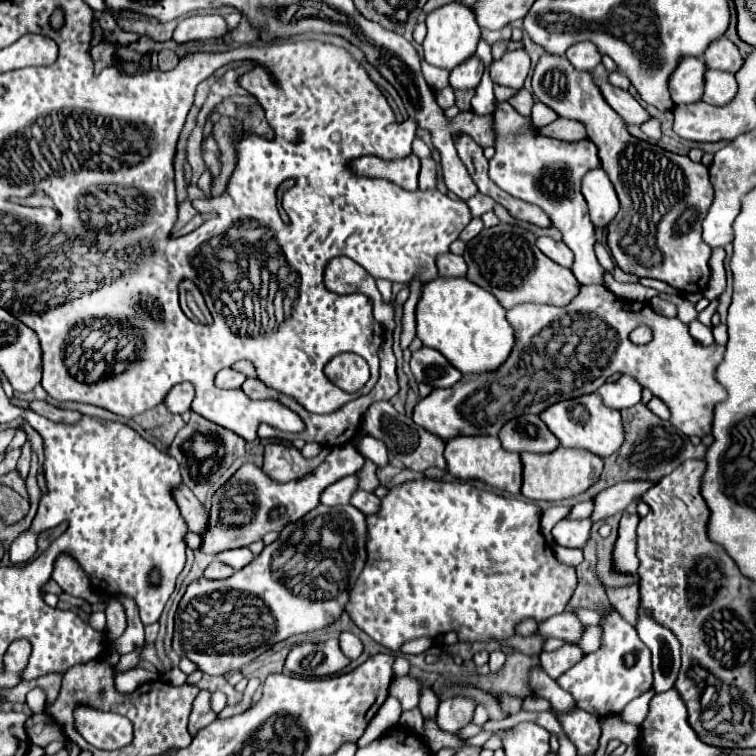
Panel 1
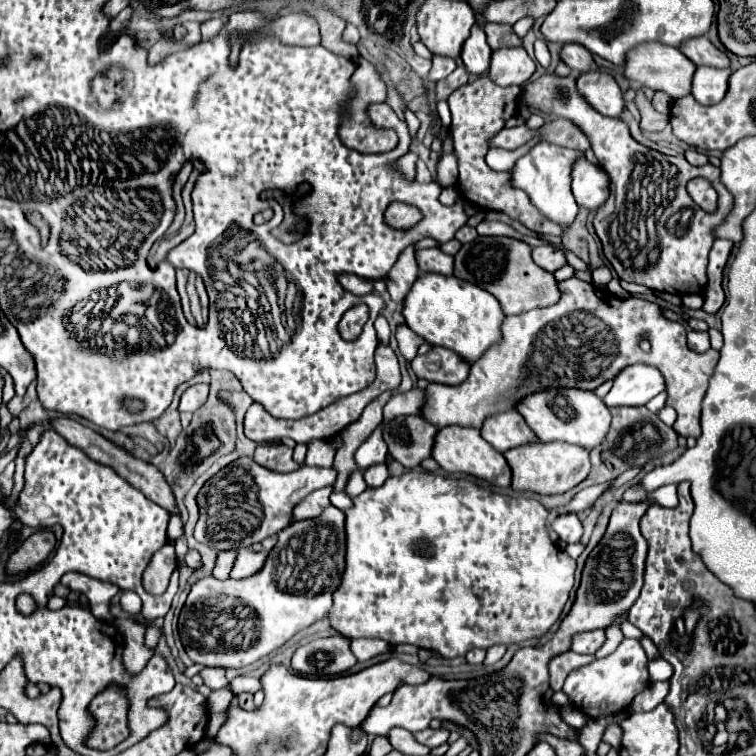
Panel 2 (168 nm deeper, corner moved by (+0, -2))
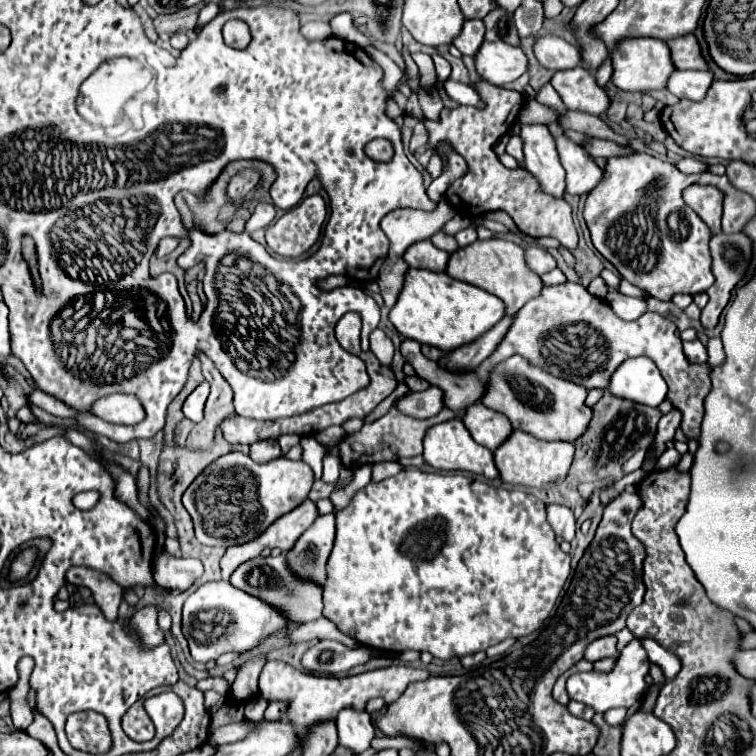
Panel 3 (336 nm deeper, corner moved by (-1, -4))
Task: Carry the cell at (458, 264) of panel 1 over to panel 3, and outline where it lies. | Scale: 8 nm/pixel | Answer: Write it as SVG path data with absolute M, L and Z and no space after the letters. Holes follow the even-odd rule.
M420 241L414 243L406 253L404 253L404 261L410 267L416 269L430 269L430 271L444 271L448 265L450 255L446 251L436 249L430 241Z

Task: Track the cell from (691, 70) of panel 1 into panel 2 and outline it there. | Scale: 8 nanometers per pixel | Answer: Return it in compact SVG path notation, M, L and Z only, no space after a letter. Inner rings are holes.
M649 41L633 47L623 65L623 77L629 83L637 83L641 87L649 87L653 91L665 91L673 99L681 99L691 93L691 79L695 73L695 65L675 47L665 47L659 41Z

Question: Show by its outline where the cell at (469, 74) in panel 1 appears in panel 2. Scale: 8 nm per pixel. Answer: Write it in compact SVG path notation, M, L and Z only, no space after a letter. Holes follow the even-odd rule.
M479 23L473 25L469 39L465 41L463 49L461 49L461 59L465 63L465 69L471 75L483 75L489 69L489 61L491 61L491 47L485 41L485 33L483 27Z

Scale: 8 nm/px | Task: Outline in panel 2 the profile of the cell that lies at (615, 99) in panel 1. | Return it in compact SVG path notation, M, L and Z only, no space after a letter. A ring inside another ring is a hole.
M585 71L577 77L577 89L581 97L605 117L619 117L625 107L623 95L615 79L603 71Z

